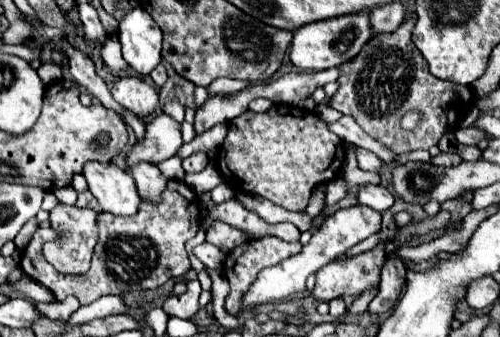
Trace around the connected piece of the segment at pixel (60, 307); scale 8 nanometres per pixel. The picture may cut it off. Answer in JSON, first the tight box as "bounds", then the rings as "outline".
{"bounds":[35,297,81,319],"outline":[[[67,297],[65,301],[35,303],[35,307],[39,307],[39,311],[43,311],[47,317],[55,319],[55,317],[69,317],[69,315],[73,315],[81,305],[79,305],[79,301],[75,301],[73,297]]]}

